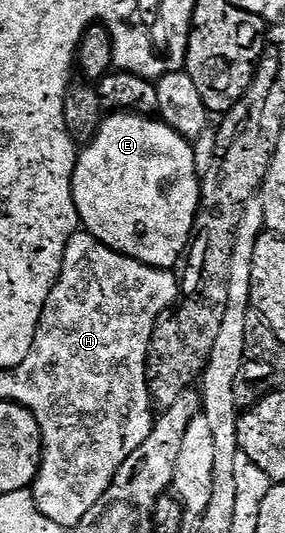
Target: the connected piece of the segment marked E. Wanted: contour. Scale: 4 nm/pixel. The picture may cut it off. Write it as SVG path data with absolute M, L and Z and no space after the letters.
M113 113L102 122L97 136L77 156L77 168L73 174L73 200L77 206L77 217L80 226L90 235L94 235L100 243L107 245L120 255L126 255L129 259L137 259L148 267L160 267L173 269L182 262L187 248L195 234L197 225L197 206L201 200L201 179L199 167L197 171L197 159L193 156L194 144L183 138L179 132L161 121L160 118L148 119L145 115L133 115L134 113Z

